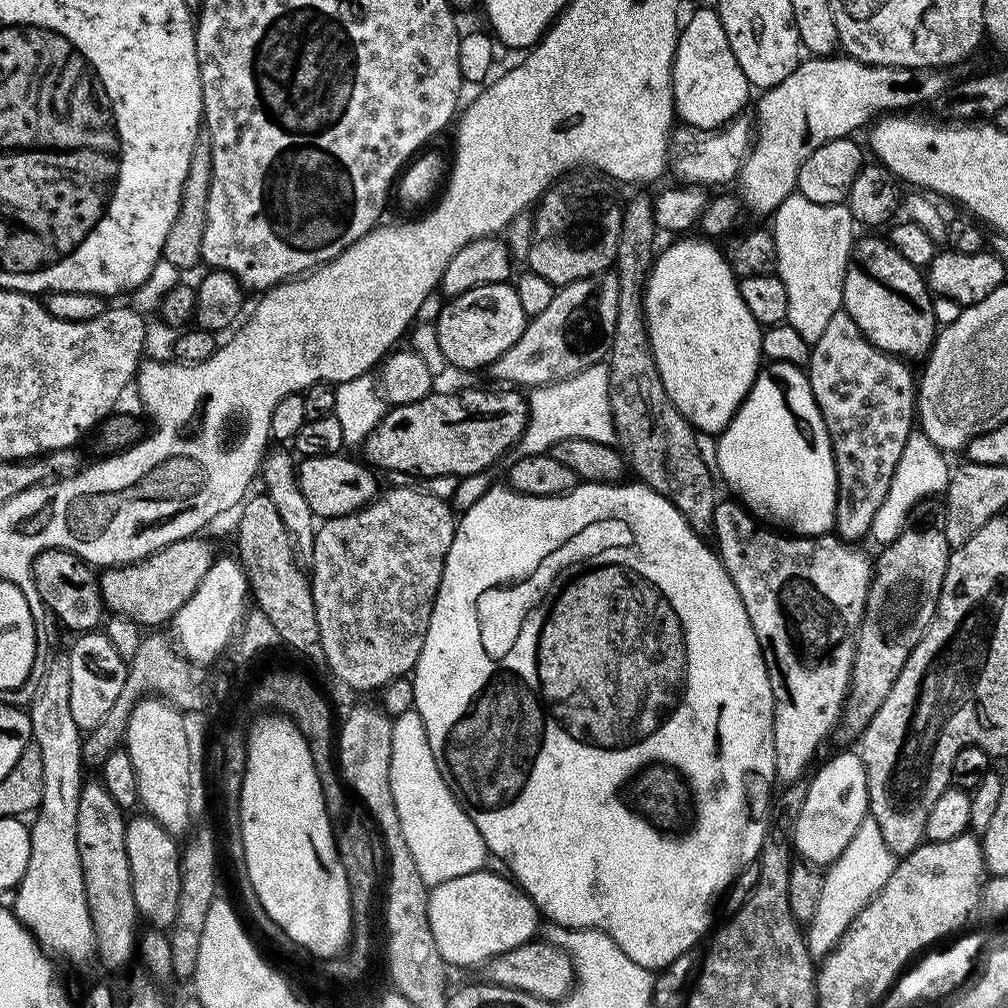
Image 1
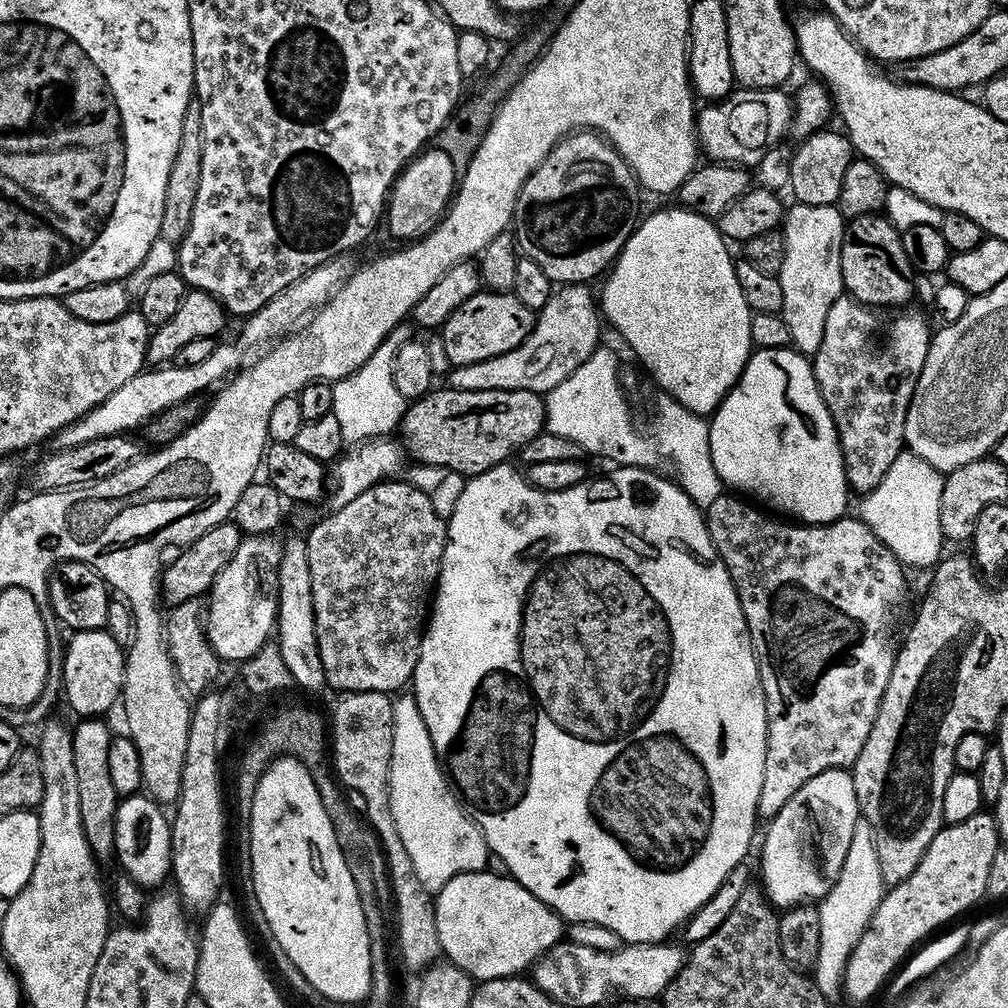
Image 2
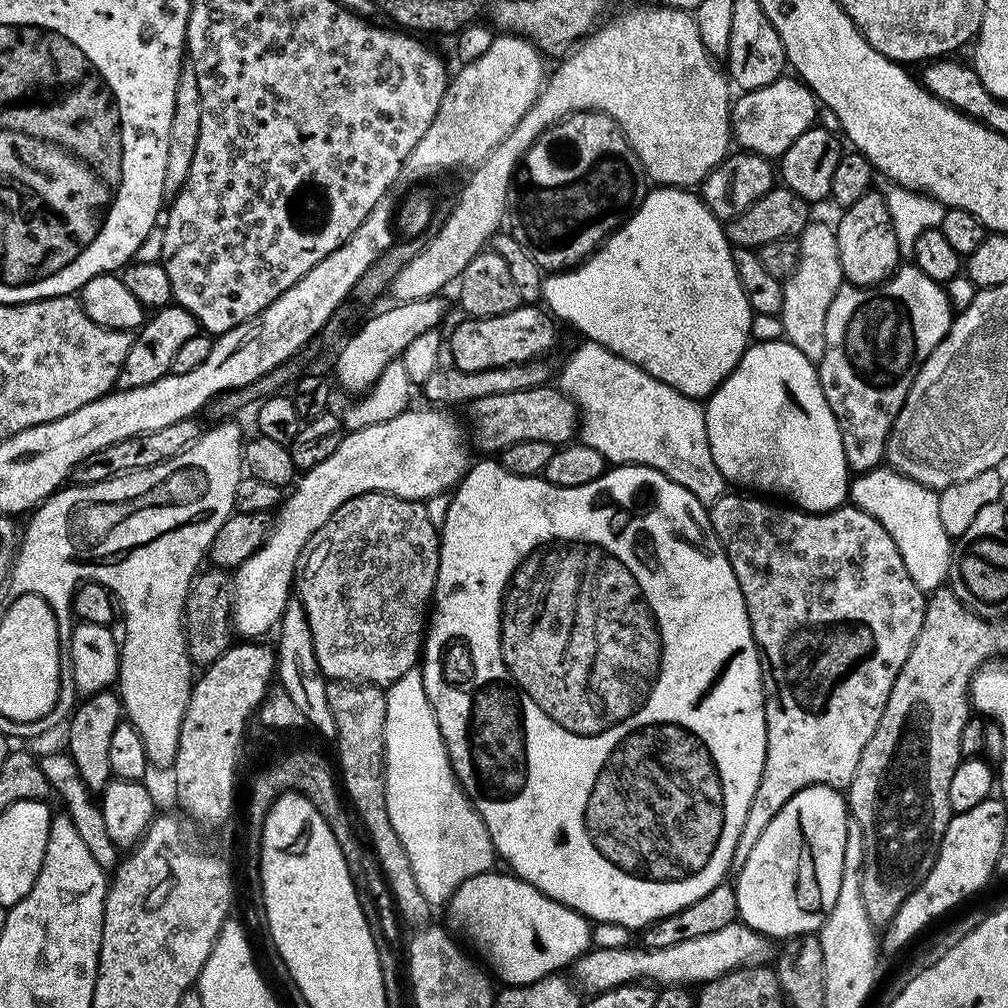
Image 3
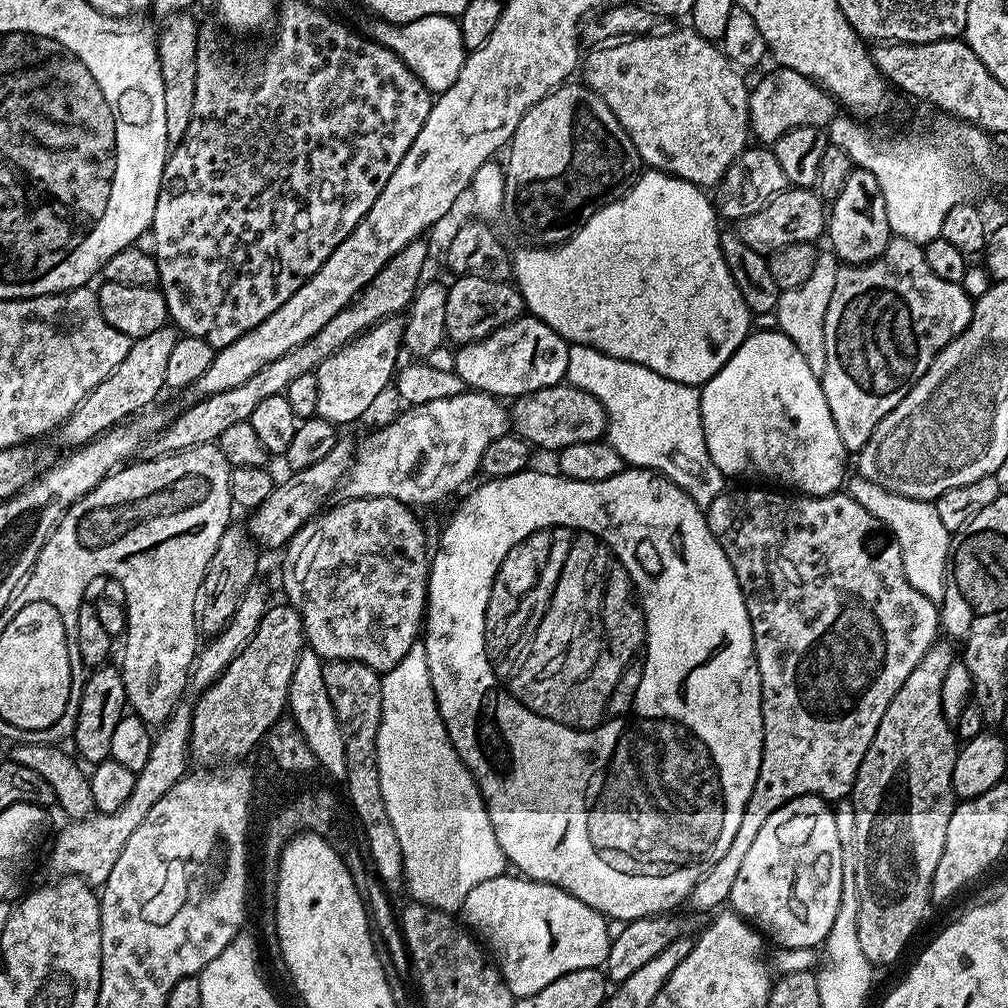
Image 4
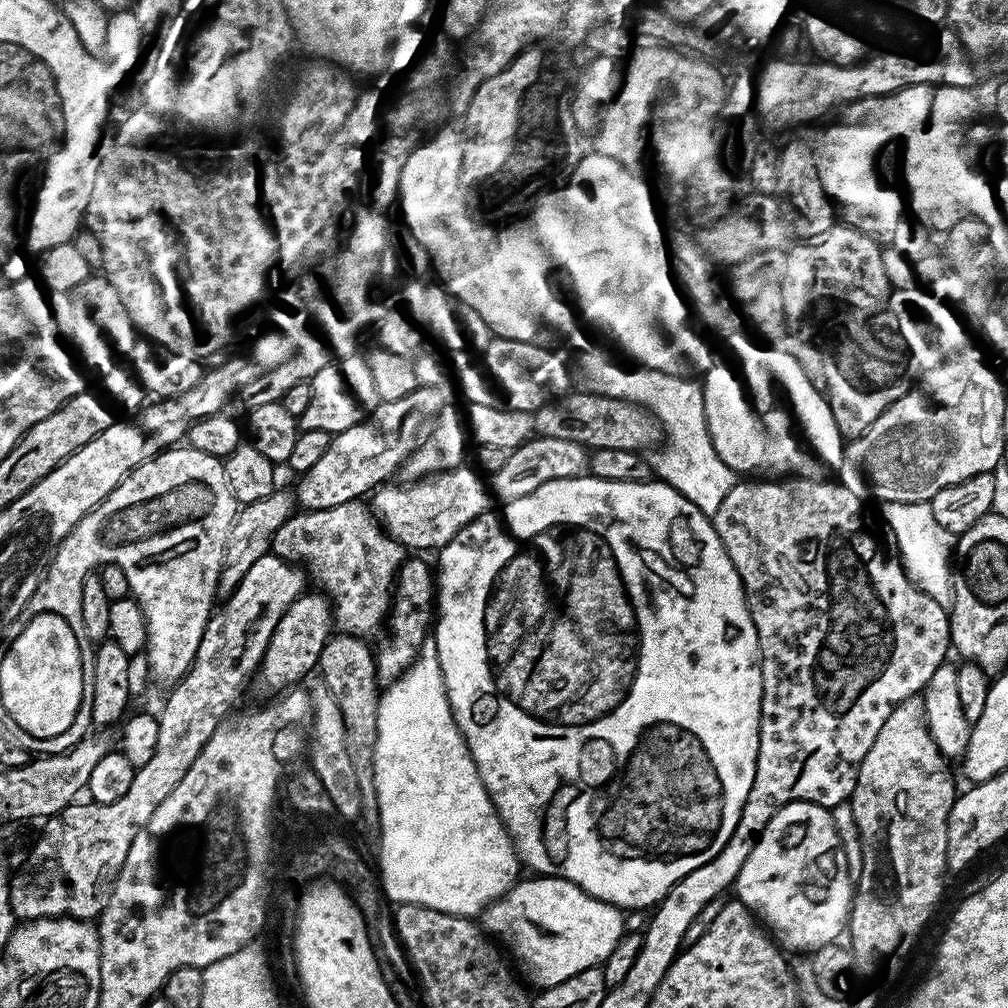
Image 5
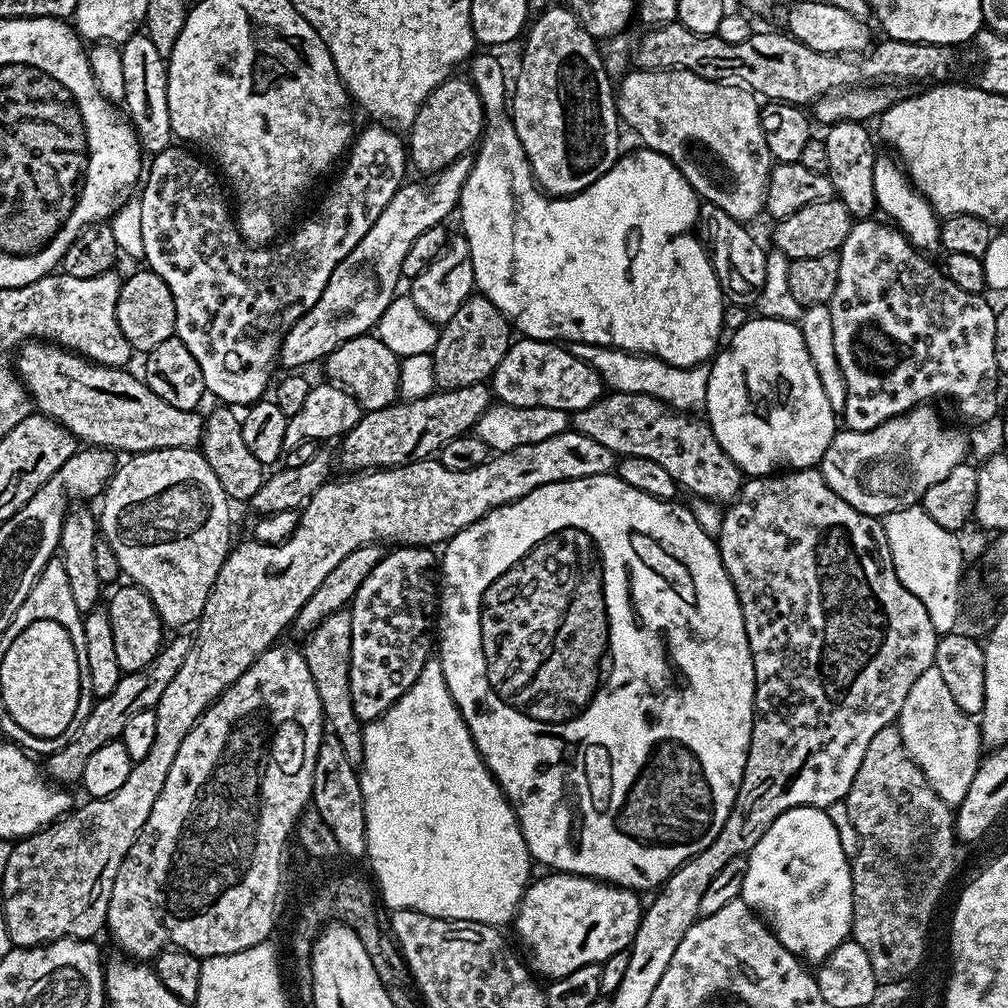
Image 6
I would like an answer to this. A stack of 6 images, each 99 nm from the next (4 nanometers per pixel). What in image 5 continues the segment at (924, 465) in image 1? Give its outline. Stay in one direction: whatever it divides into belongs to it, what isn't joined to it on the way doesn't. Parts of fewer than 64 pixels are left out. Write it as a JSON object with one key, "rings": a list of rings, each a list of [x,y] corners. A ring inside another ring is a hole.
{"rings":[[[890,502],[881,503],[879,508],[883,523],[894,534],[896,548],[900,551],[900,560],[904,564],[908,579],[930,598],[934,598],[934,602],[951,605],[950,561],[954,556],[954,536],[934,519],[931,503]]]}

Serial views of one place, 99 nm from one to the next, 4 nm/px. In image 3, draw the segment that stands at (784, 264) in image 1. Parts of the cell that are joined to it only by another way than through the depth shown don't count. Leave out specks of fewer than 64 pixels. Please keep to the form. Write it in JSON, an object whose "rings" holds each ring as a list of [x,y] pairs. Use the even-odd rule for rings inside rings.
{"rings":[[[809,222],[798,237],[800,257],[792,275],[783,281],[784,297],[779,318],[784,327],[783,339],[793,344],[806,358],[818,362],[826,350],[826,310],[844,280],[838,258],[838,242],[833,225]]]}

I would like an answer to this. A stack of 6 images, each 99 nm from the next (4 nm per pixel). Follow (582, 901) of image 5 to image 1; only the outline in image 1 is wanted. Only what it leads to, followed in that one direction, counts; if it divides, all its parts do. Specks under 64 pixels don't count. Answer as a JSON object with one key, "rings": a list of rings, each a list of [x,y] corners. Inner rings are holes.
{"rings":[[[481,870],[462,874],[462,878],[450,878],[450,882],[435,885],[428,894],[428,921],[434,934],[434,942],[442,954],[445,965],[457,964],[460,968],[483,966],[495,956],[506,954],[518,946],[528,943],[537,935],[536,903],[530,899],[507,875]]]}

